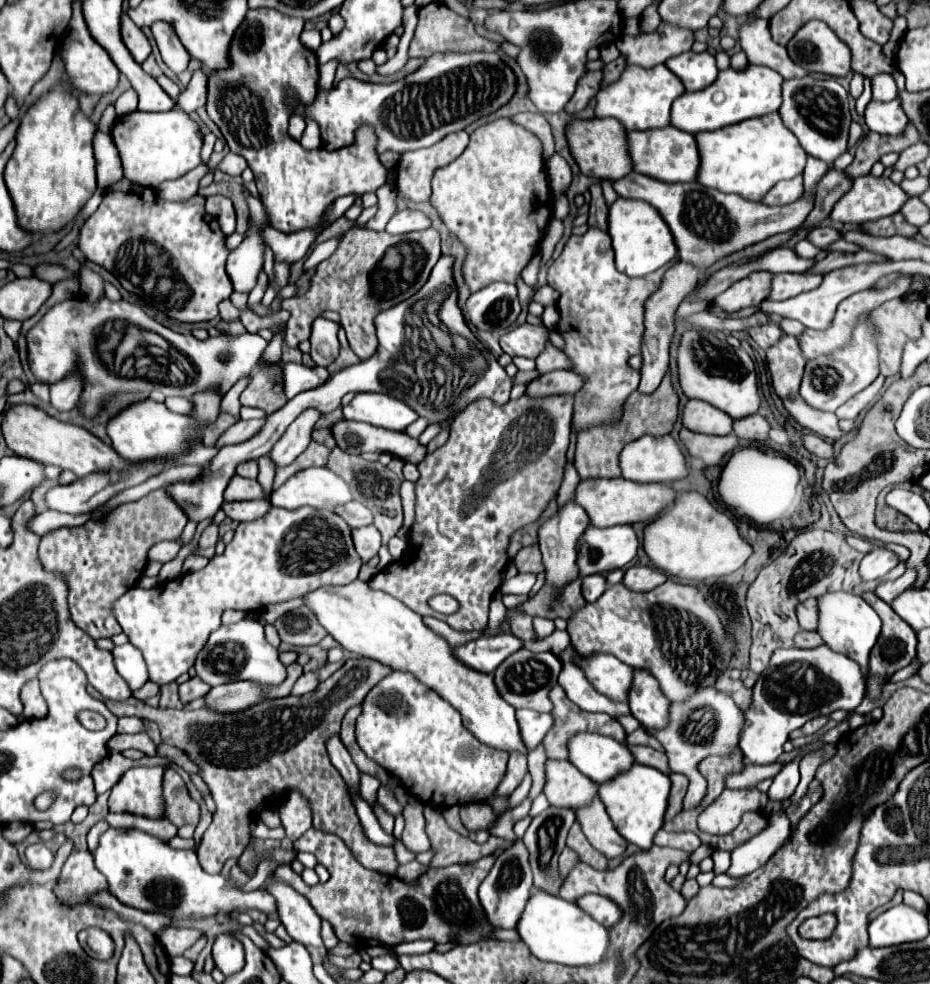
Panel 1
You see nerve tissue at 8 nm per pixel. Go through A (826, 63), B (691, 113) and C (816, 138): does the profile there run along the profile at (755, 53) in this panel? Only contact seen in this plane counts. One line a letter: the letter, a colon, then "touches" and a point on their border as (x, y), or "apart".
A: touches (794, 61)
B: touches (768, 67)
C: touches (797, 77)

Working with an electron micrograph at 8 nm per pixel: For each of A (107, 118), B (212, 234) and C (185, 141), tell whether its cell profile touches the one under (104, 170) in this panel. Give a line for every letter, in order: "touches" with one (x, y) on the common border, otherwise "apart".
A: touches (103, 131)
B: touches (112, 184)
C: touches (118, 153)

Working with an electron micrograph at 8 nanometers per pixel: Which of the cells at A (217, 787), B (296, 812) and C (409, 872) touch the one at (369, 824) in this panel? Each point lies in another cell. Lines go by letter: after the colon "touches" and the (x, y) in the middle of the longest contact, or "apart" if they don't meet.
A: touches (362, 829)
B: apart
C: apart

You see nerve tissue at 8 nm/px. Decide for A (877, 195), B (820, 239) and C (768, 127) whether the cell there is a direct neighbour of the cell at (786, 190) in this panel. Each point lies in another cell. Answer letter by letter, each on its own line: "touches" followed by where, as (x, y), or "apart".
A: apart
B: apart
C: touches (777, 183)

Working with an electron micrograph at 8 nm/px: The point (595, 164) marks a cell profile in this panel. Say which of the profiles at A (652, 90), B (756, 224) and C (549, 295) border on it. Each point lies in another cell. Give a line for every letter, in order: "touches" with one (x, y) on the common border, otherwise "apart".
A: touches (614, 119)
B: touches (622, 176)
C: apart

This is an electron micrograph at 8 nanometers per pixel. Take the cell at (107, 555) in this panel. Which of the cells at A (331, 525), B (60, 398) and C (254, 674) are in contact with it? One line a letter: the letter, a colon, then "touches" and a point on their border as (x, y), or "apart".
A: touches (114, 612)
B: apart
C: apart

